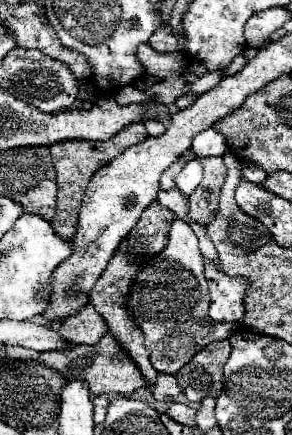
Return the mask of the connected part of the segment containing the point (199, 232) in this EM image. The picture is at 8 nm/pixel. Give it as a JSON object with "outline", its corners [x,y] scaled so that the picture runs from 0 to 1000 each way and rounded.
{"outline":[[[647,508],[647,517],[654,517],[654,526],[668,531],[668,540],[675,540],[675,549],[682,549],[682,572],[688,572],[688,582],[695,582],[695,591],[723,595],[729,605],[750,605],[750,595],[743,595],[743,577],[736,577],[736,568],[729,568],[729,559],[723,559],[709,531],[688,526],[688,517],[661,517],[654,508]]]}

